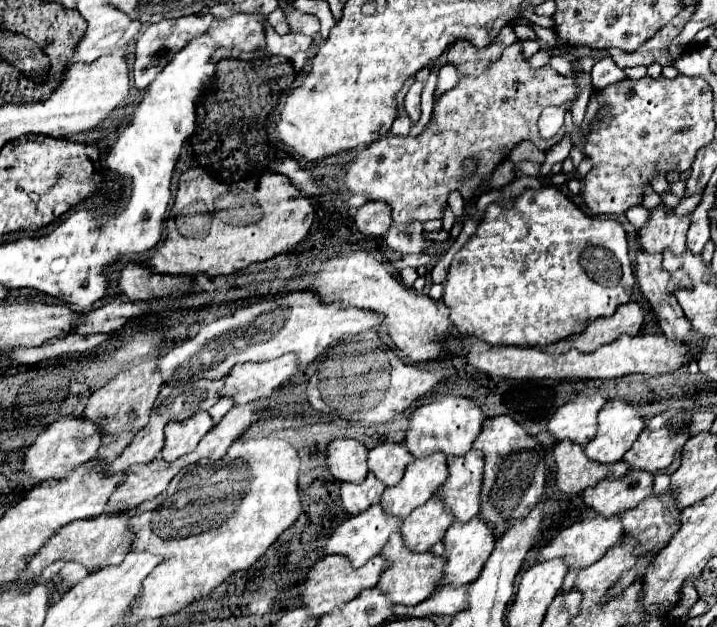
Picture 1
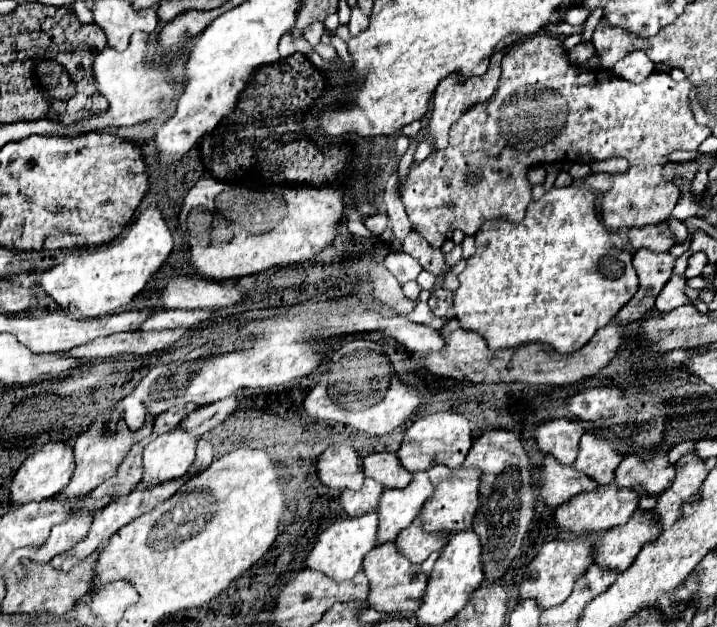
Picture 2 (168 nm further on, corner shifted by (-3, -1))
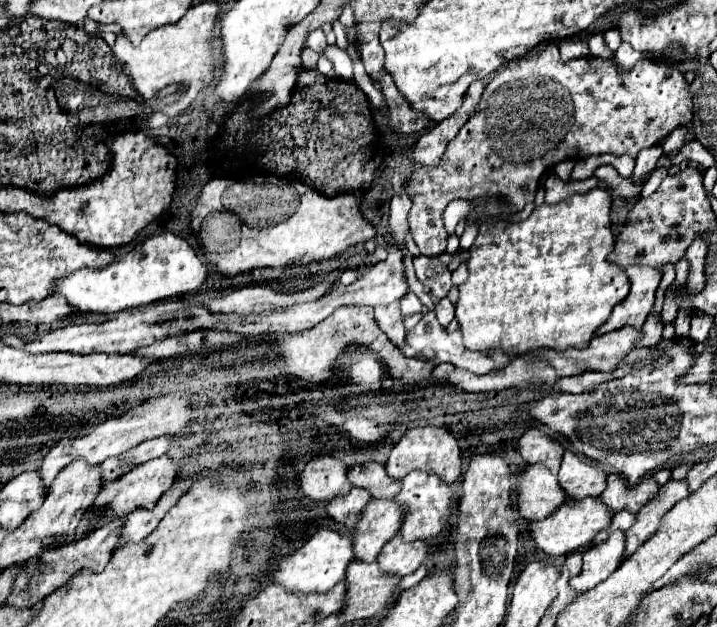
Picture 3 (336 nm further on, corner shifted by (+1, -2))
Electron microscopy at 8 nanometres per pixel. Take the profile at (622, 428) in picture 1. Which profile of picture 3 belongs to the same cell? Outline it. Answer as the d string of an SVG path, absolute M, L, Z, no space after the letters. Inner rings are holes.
M566 451L562 459L558 481L572 499L582 499L586 495L602 495L602 491L606 489L606 473L600 467L590 465L584 455L572 451Z

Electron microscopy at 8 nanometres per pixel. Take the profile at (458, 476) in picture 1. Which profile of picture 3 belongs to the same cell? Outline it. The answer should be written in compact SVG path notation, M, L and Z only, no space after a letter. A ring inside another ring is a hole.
M412 471L402 479L402 491L398 493L396 503L406 507L406 517L400 529L402 537L406 537L406 541L416 541L416 539L436 537L448 525L456 499L452 485L438 479L438 475L430 475L426 471Z

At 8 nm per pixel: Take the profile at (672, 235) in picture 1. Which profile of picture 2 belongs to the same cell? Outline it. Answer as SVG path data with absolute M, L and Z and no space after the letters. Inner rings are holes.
M638 250L634 254L632 264L640 278L640 286L638 286L638 292L634 294L634 298L616 314L618 322L622 322L622 326L642 320L644 314L654 308L656 296L660 294L660 290L672 276L674 260L676 258L670 256L670 252L654 254L650 250Z

